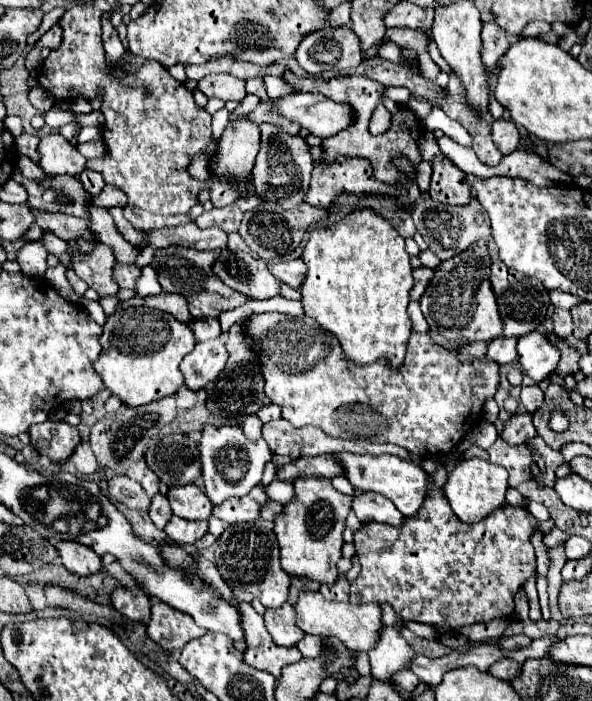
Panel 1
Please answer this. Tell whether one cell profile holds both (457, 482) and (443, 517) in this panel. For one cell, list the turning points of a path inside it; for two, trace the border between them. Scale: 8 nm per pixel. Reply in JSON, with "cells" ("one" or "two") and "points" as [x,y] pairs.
{"cells":"two","points":[[443,491],[455,516],[463,524],[478,524],[485,521],[486,517],[489,517],[493,512],[501,509]]}

